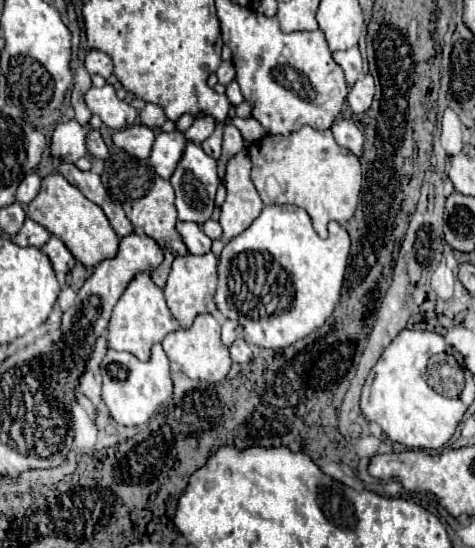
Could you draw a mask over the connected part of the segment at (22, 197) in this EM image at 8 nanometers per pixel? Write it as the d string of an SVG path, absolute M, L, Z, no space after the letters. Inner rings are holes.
M31 173L29 177L23 179L23 183L19 185L17 189L17 199L21 205L29 205L37 193L39 193L39 187L41 187L41 177L37 173Z

